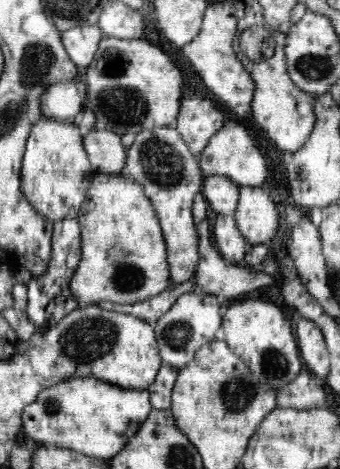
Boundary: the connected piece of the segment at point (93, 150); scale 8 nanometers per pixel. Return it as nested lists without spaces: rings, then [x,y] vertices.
[[[93,128],[82,139],[88,160],[96,172],[119,174],[126,162],[126,148],[121,136],[109,130]]]

